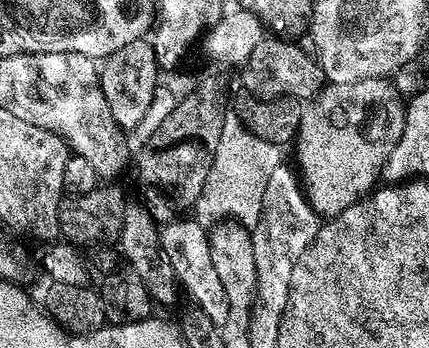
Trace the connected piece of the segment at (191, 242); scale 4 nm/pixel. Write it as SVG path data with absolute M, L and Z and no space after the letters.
M184 218L174 224L159 229L160 251L165 261L174 266L174 274L180 282L181 289L192 295L191 303L202 309L210 322L221 326L230 317L229 302L226 300L225 288L221 285L211 257L212 241L210 232L196 220Z

